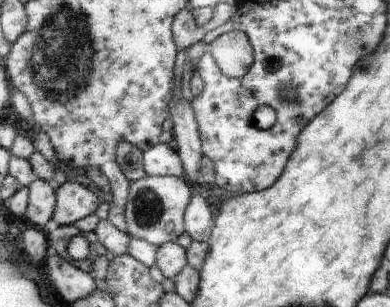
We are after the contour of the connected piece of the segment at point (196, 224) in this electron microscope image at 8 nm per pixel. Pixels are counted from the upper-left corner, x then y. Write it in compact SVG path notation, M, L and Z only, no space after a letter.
M194 195L194 200L190 203L186 213L186 224L187 232L194 241L210 242L216 220L204 196Z

